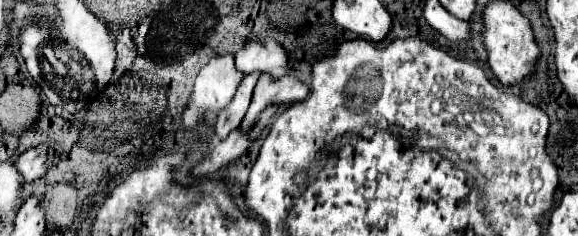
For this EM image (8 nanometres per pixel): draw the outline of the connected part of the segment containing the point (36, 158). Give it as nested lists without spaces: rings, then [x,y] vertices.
[[[38,145],[36,149],[24,151],[16,159],[16,167],[24,175],[24,179],[32,183],[46,175],[46,159],[48,159],[48,145]]]

